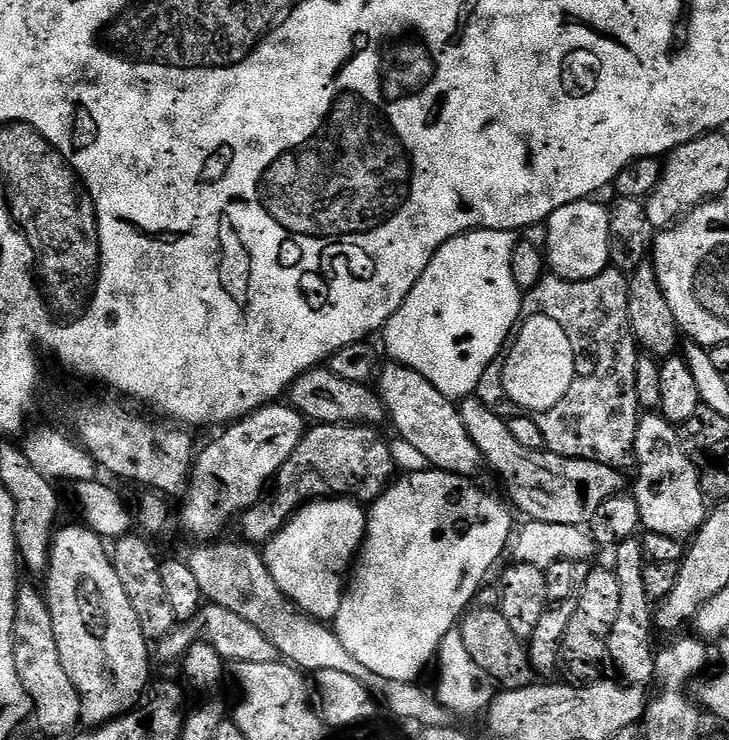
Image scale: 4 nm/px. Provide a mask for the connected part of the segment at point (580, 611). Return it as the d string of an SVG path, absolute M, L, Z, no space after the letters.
M611 567L596 568L588 577L583 577L582 587L575 597L576 609L574 618L570 618L570 626L566 626L566 638L564 639L564 650L562 653L563 663L577 676L580 682L595 682L601 679L600 667L608 660L608 639L610 630L614 630L614 622L618 618L618 606L622 602L622 586L618 586L618 578Z

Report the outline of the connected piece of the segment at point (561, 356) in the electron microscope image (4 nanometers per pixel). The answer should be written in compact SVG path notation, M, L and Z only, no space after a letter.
M527 315L519 325L505 358L502 370L504 392L510 401L520 407L517 409L530 414L556 408L569 392L576 376L576 359L570 338L553 315Z

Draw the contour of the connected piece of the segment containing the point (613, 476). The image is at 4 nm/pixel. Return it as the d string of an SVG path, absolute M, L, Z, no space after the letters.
M476 398L465 399L468 401L459 405L462 422L466 426L470 438L474 438L474 446L478 446L478 450L482 450L485 465L489 469L493 468L504 479L504 484L508 487L509 497L507 496L507 499L511 501L519 515L521 512L524 518L538 522L584 526L592 519L594 510L598 510L598 506L602 506L602 502L606 498L621 495L623 488L620 487L624 484L623 478L620 477L623 476L621 469L611 468L593 460L571 460L547 450L526 450L526 446L521 446L515 440L514 434L510 434L508 420L505 417L502 418L498 413L491 412L482 401L472 399Z

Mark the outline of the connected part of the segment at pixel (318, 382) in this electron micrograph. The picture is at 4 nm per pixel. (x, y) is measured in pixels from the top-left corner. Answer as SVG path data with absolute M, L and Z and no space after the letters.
M326 366L303 372L288 389L286 396L291 407L301 412L305 421L316 424L380 426L380 423L385 423L386 420L384 404L380 401L379 391L375 387L358 382L346 382L346 378L338 378L338 374L334 374Z

